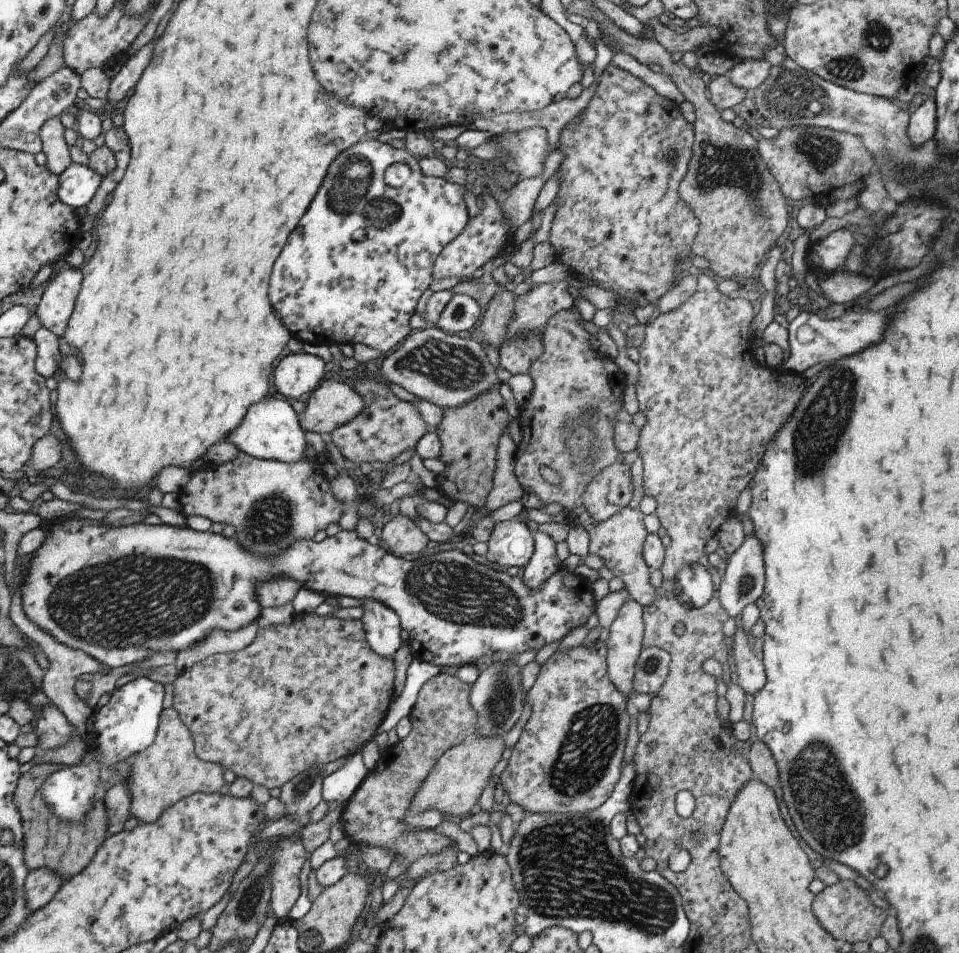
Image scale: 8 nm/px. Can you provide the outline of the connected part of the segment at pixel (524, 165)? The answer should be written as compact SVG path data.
M523 128L519 132L501 132L489 138L479 146L469 150L467 156L472 155L482 160L499 160L499 164L517 176L517 180L537 178L543 171L545 158L549 149L546 132L543 128Z

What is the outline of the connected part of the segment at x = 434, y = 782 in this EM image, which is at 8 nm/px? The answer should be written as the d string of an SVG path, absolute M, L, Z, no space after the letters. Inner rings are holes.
M475 735L464 742L459 742L445 750L444 754L437 760L437 763L427 777L419 790L415 792L408 811L419 813L426 810L437 810L447 816L465 816L476 809L476 803L480 797L481 791L491 776L491 770L497 762L500 761L501 754L504 751L503 738L485 738Z

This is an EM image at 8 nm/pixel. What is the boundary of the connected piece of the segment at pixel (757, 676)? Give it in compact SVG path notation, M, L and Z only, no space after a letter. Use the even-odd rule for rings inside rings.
M739 616L734 619L736 629L731 635L732 645L729 649L733 653L731 658L735 662L737 674L735 683L744 694L753 695L759 692L765 684L764 667L762 661L753 652L749 632L741 628Z

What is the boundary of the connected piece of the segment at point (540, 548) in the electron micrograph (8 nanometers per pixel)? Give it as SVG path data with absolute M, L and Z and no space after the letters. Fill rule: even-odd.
M535 530L534 550L521 574L523 584L535 592L562 565L555 553L555 542L546 533Z

